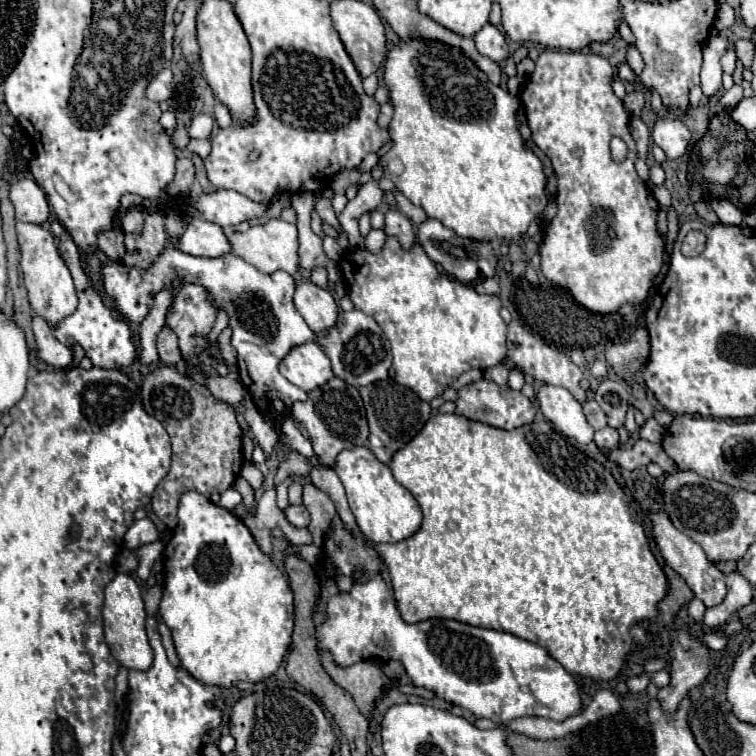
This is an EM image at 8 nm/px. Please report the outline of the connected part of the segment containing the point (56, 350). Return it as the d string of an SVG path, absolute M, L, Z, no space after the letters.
M39 315L33 317L33 335L35 335L39 359L43 359L47 365L59 367L59 369L65 369L71 365L71 359L73 359L71 349L55 339L51 325L45 319L41 319Z

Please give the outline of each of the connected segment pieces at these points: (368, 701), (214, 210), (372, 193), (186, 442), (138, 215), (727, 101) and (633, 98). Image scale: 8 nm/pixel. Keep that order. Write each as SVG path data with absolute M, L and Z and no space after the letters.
M321 651L320 656L327 673L335 679L337 685L341 685L355 699L359 711L369 719L370 732L378 733L380 726L372 720L371 711L375 707L375 701L383 695L383 687L385 685L387 689L393 687L393 679L387 677L377 665L355 663L353 667L341 667L327 651Z
M219 189L209 195L199 195L197 209L205 215L207 221L221 227L233 227L243 221L259 219L267 213L267 205L251 201L249 197L237 191Z
M371 179L369 183L365 183L365 185L359 189L359 193L355 195L355 199L351 199L351 201L347 203L345 211L337 217L339 223L341 223L341 227L343 227L343 229L347 231L347 235L349 235L351 247L355 247L355 249L365 249L365 241L363 241L363 237L359 235L357 221L359 221L359 217L361 217L363 213L375 211L375 209L379 207L381 199L383 199L383 189L379 187L377 181Z
M161 367L149 373L141 385L141 399L147 413L157 417L167 429L173 445L171 469L161 479L153 493L153 511L167 525L177 525L177 503L179 495L187 489L195 489L209 497L211 491L225 491L233 487L241 465L241 425L237 423L235 409L217 401L205 385L199 385L193 377L179 373L175 367Z
M131 209L123 215L123 229L125 233L133 233L133 231L141 231L141 223L143 223L143 213L141 209Z
M733 85L729 91L725 91L725 95L721 97L721 105L729 111L733 109L739 101L743 99L743 87L741 85Z
M640 90L627 93L623 99L624 106L632 117L640 117L645 102L645 93Z

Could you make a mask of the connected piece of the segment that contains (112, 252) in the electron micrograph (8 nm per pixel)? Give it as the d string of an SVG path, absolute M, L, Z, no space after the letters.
M111 229L107 233L103 233L99 237L99 249L109 255L111 259L121 259L125 253L125 245L123 245L123 231L119 229Z

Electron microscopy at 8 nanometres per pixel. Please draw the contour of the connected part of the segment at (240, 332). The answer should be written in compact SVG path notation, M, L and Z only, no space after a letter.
M169 245L149 271L131 269L125 265L107 263L103 265L103 283L107 295L117 301L117 311L123 319L131 323L141 323L151 307L155 293L171 283L173 277L181 277L185 283L201 283L213 297L217 309L227 309L229 325L233 329L231 343L237 349L237 367L243 385L249 389L255 405L265 411L273 421L291 411L293 403L305 401L307 393L297 385L289 383L279 373L279 363L285 355L307 341L315 341L315 333L307 327L299 311L295 309L295 279L285 271L275 271L271 275L261 273L241 257L227 253L217 259L193 257Z

